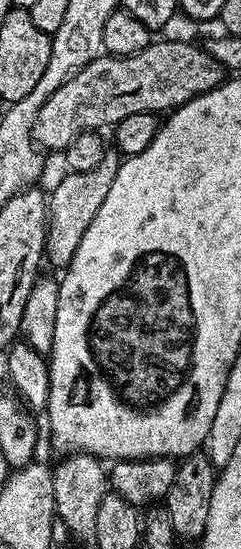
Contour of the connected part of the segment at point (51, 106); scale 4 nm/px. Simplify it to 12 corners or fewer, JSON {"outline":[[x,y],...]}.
{"outline":[[207,49],[101,53],[38,109],[60,153],[130,113],[171,113],[219,87]]}

